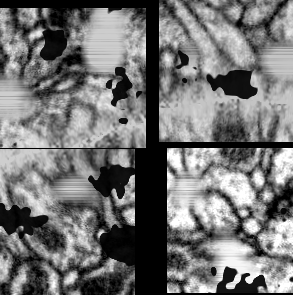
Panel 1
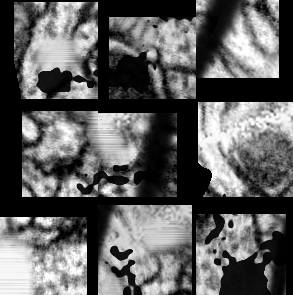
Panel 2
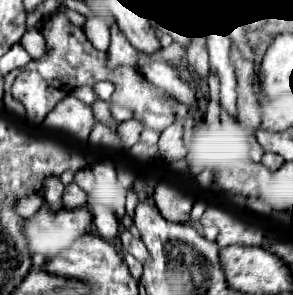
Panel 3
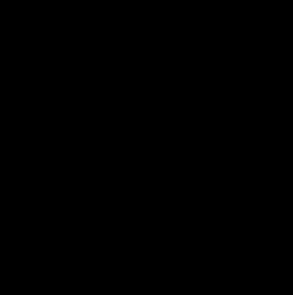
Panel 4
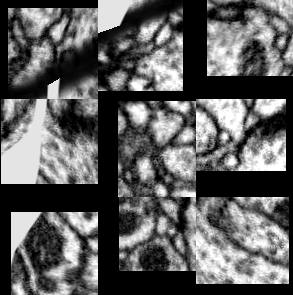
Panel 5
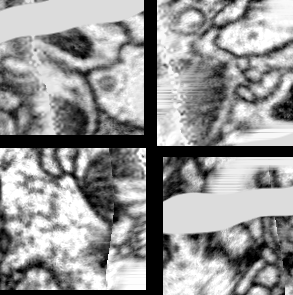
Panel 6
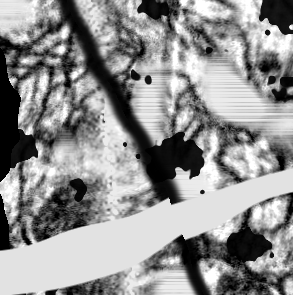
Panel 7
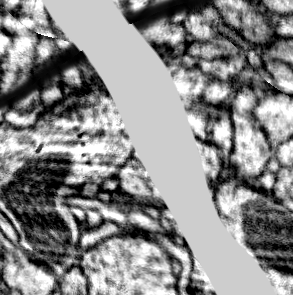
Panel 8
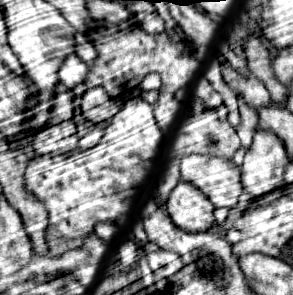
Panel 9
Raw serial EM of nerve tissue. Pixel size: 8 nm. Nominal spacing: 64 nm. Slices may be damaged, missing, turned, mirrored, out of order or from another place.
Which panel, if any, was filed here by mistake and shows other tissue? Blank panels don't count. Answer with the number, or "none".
6

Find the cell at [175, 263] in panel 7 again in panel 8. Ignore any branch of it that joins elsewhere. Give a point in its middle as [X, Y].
[143, 222]

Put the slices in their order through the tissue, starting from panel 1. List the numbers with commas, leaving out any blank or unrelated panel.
1, 5, 9, 3, 2, 8, 7

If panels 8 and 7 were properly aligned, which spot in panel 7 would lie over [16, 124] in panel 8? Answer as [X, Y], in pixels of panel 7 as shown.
[47, 141]

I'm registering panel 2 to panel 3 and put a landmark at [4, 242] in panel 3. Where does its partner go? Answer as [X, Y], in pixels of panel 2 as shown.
[270, 148]

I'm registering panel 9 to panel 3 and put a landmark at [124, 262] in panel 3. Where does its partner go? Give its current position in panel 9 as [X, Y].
[147, 280]

